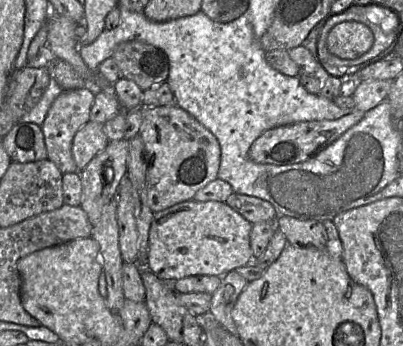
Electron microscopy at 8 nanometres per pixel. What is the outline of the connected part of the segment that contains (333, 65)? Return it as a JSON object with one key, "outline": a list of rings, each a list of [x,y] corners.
{"outline":[[[325,21],[317,40],[316,58],[320,63],[320,73],[323,76],[335,76],[341,79],[353,78],[356,72],[363,66],[358,59],[344,60],[329,52],[326,41],[332,25]]]}

